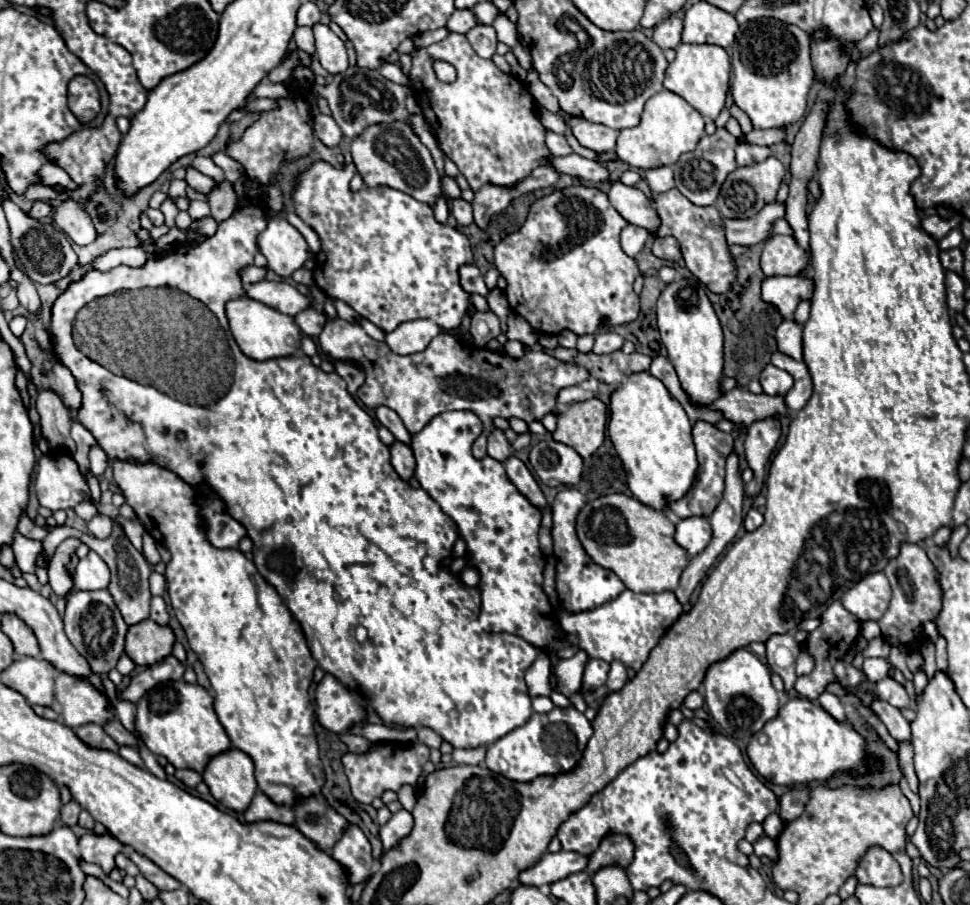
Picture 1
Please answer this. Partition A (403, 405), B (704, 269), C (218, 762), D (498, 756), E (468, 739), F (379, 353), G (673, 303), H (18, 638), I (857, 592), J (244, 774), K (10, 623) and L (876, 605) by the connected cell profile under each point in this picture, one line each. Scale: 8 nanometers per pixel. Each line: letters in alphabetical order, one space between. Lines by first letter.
A F
B
C J
D
E
G
H K
I L

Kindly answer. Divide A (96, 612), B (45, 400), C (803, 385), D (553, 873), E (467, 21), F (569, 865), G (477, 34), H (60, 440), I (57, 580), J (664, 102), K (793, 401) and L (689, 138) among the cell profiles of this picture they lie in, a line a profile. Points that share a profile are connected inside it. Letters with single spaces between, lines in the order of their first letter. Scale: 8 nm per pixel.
A
B H
C K
D F
E
G
I
J L

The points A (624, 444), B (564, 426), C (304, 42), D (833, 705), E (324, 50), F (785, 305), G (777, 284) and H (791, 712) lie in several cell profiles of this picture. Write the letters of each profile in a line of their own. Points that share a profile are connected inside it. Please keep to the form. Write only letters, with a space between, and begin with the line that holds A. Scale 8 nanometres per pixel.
A
B
C
D
E
F G
H

